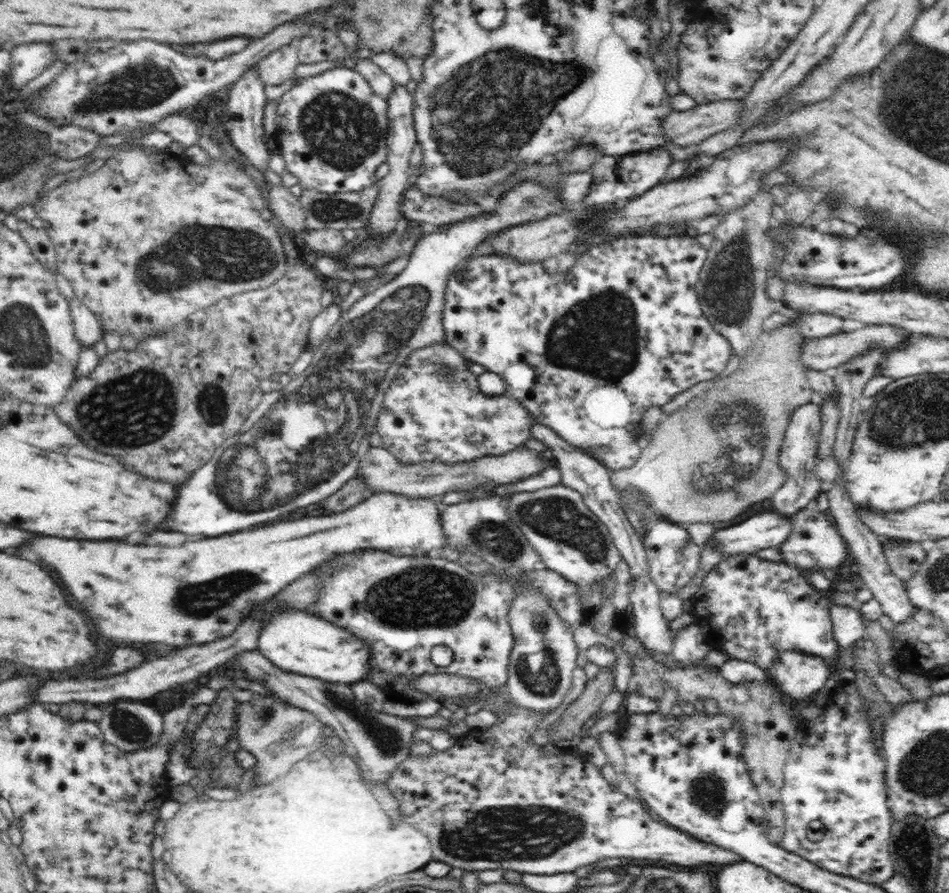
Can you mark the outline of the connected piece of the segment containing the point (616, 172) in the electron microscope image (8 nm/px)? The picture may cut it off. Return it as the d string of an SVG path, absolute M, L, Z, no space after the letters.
M654 148L650 152L638 152L632 156L600 156L594 166L590 168L592 172L592 185L588 187L588 196L583 198L582 206L598 206L598 204L614 204L614 202L626 202L632 196L638 196L646 192L648 188L656 186L664 176L666 176L669 166L673 160L666 148Z

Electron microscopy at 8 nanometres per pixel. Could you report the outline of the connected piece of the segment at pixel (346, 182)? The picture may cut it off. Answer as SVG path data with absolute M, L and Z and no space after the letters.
M343 66L333 67L315 76L303 77L297 85L288 89L277 100L277 110L275 113L277 114L275 117L277 130L270 136L270 139L276 141L276 148L280 149L280 156L284 157L286 161L286 169L298 179L298 183L302 188L334 194L341 192L360 192L363 191L364 188L373 186L376 183L375 172L378 170L378 167L387 160L387 100L376 95L376 93L372 91L372 87L368 84L368 81L366 81L364 76L355 68L350 69Z

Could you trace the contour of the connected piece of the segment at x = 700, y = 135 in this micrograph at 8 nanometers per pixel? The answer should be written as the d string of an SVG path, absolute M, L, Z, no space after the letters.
M720 100L712 104L702 104L698 108L686 112L668 114L662 122L666 138L678 146L691 148L690 144L698 144L712 134L728 130L738 124L744 100Z

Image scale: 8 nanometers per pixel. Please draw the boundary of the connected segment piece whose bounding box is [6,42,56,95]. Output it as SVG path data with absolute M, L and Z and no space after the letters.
M34 42L34 44L22 44L22 46L14 46L12 48L9 48L10 51L10 55L11 55L11 59L10 59L10 71L8 71L8 73L6 73L6 78L11 78L12 82L9 82L8 86L11 86L12 88L12 93L10 93L10 95L13 94L13 90L18 90L20 89L22 86L26 85L27 82L30 82L30 80L32 80L33 78L36 78L36 76L40 76L40 74L42 74L42 72L44 72L44 70L46 70L46 68L54 62L54 58L56 58L56 50L54 50L54 44L44 44L44 42Z

